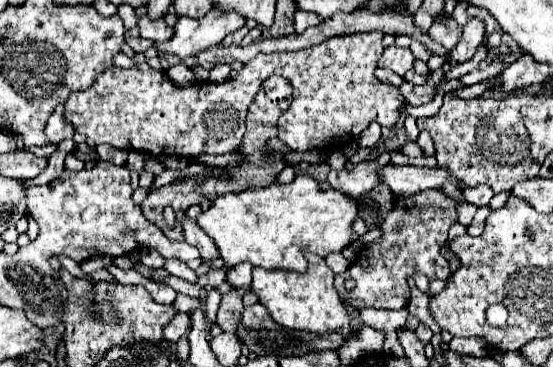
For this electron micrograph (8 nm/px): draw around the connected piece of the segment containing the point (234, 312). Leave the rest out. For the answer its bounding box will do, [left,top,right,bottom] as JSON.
[216,288,246,332]

